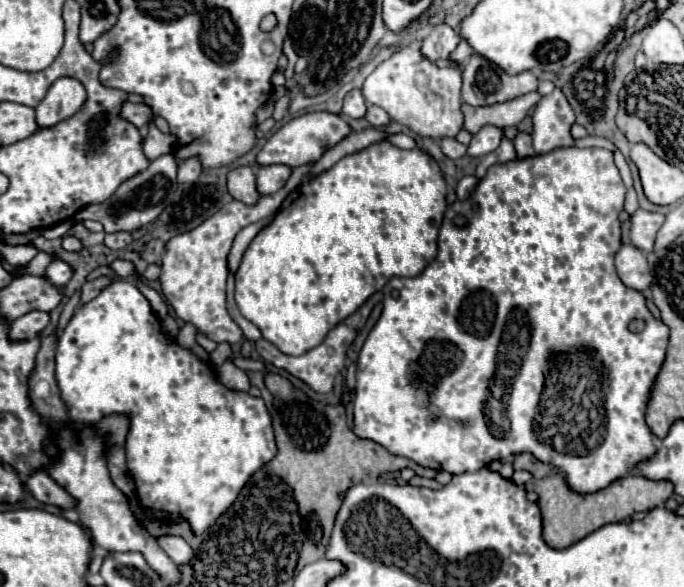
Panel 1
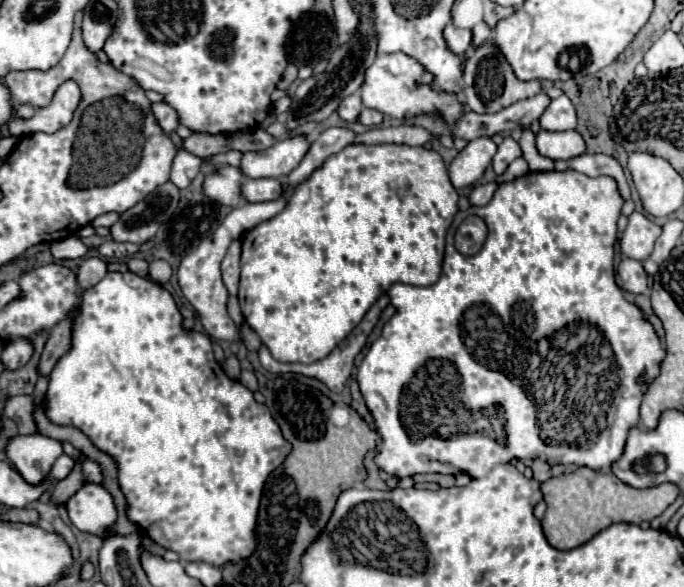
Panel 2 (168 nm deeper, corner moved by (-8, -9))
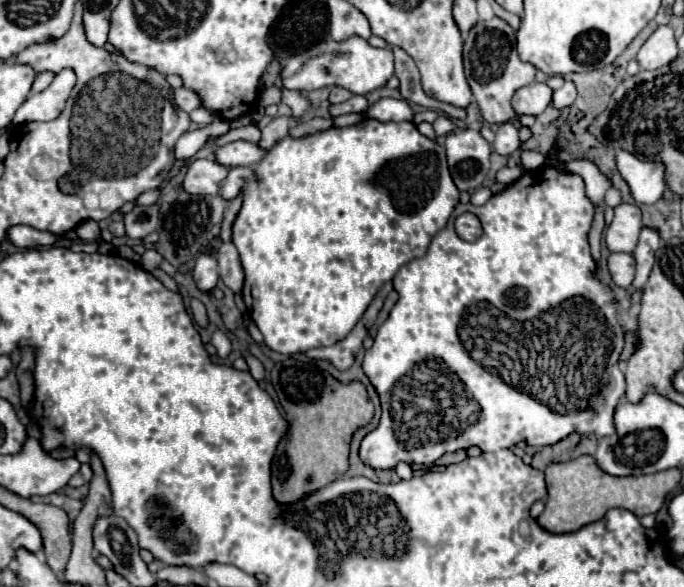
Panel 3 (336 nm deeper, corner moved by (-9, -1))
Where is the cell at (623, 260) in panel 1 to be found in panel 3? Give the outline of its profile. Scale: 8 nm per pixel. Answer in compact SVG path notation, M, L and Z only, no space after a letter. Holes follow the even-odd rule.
M611 253L607 257L607 269L617 287L627 289L635 275L635 259L631 253Z

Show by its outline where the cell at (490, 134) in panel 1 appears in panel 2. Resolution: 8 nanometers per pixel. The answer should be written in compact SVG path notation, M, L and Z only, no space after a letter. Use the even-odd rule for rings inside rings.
M478 137L470 141L458 157L450 165L450 181L456 189L464 185L472 185L484 173L484 169L492 163L496 155L496 143L490 137Z

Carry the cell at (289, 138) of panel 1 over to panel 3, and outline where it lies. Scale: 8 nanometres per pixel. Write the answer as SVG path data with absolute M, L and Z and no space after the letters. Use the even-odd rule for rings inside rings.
M233 141L215 149L215 161L225 167L255 165L263 157L263 149L249 141Z

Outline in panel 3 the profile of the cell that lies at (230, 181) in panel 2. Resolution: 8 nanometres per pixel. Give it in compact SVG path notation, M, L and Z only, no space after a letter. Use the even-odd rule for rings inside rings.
M195 159L187 167L183 189L191 195L219 195L223 175L227 175L227 167L219 167L213 159Z

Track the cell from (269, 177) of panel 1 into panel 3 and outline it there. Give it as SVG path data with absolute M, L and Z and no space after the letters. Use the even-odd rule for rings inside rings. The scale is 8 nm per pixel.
M231 167L227 177L221 183L221 197L223 199L233 199L241 191L243 183L253 175L251 167Z

